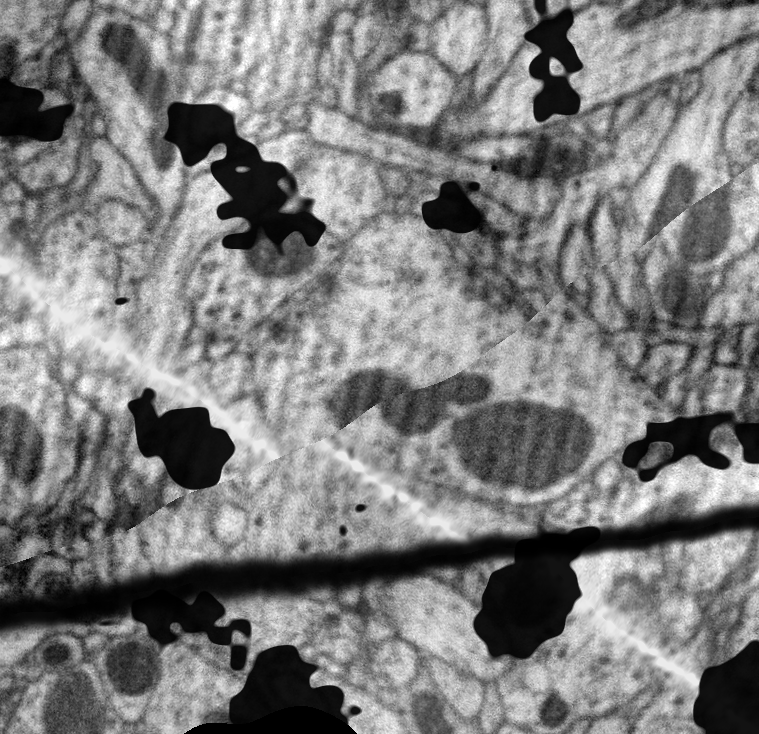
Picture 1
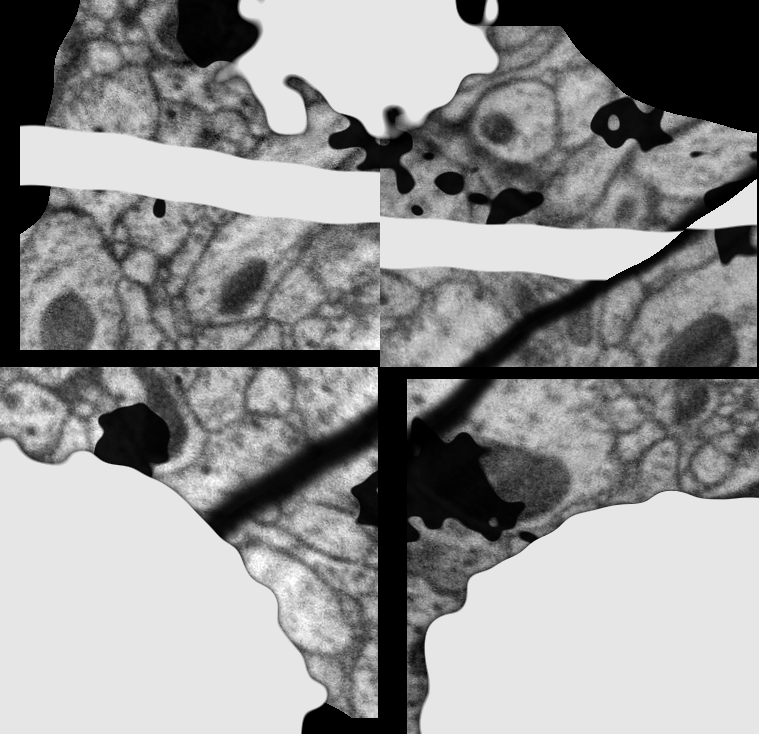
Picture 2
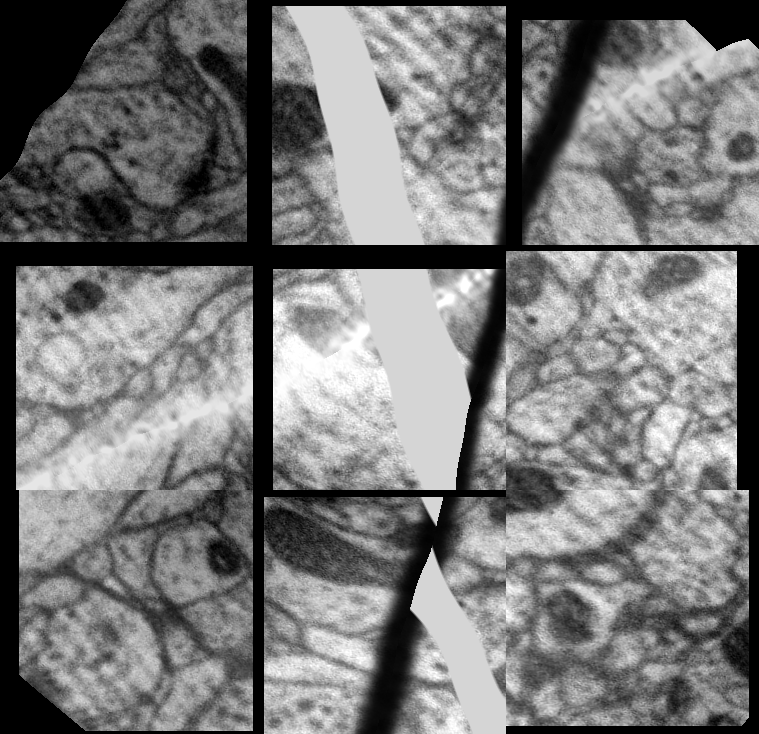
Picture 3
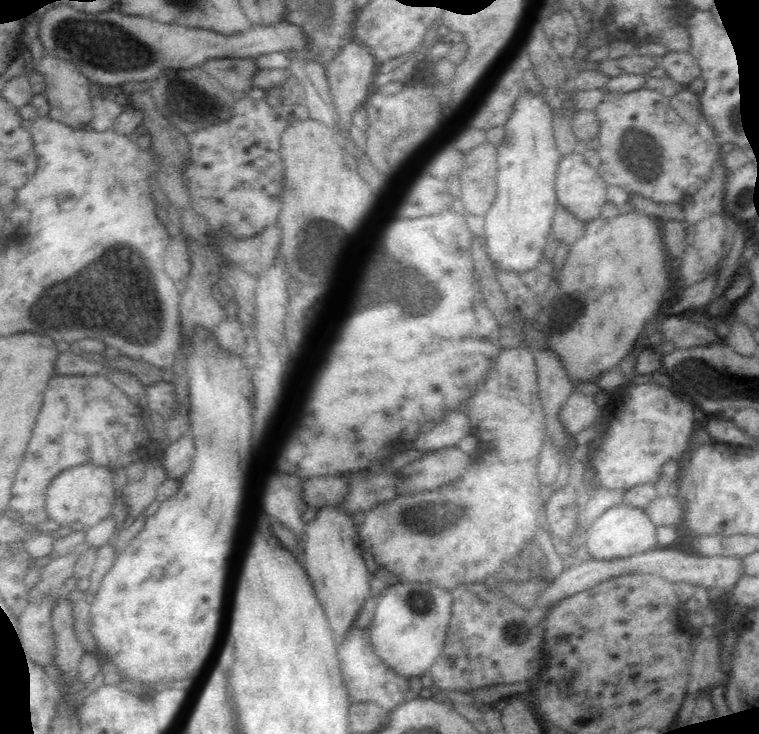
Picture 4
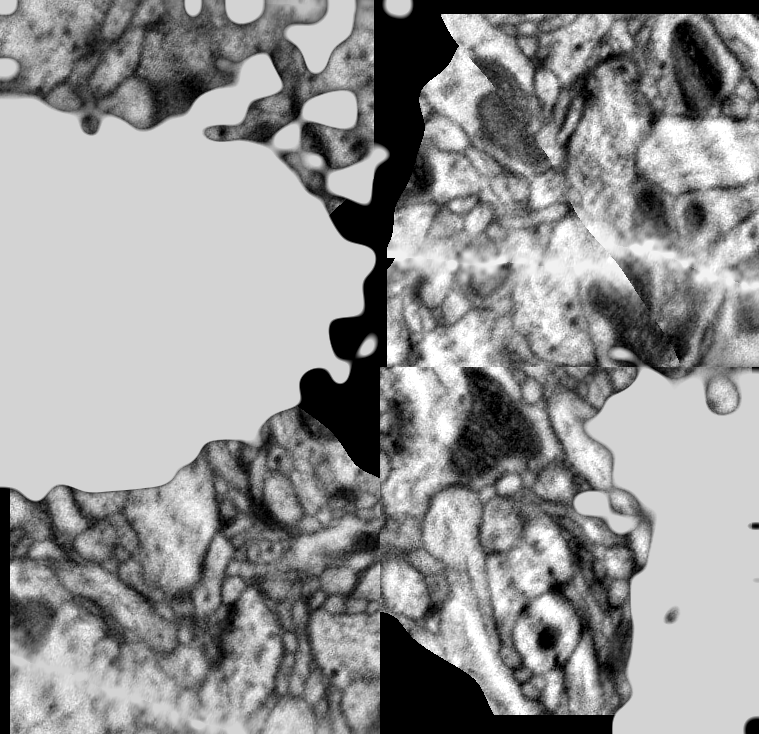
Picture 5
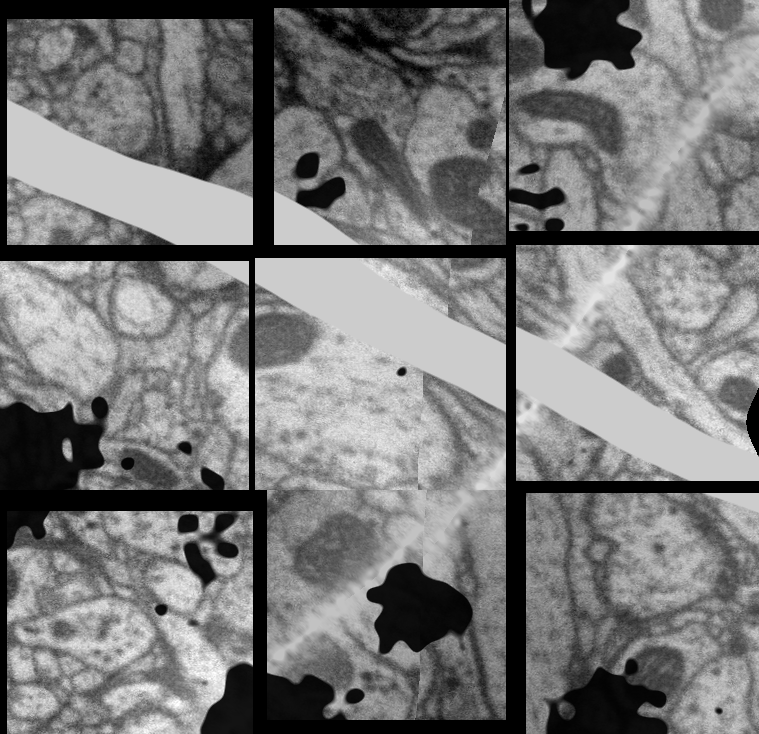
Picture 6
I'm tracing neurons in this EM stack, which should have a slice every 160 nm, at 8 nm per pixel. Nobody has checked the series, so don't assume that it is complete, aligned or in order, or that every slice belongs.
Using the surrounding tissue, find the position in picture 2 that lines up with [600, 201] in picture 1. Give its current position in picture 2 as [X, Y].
[652, 288]

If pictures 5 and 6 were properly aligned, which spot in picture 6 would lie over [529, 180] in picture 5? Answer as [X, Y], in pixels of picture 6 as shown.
[429, 16]

